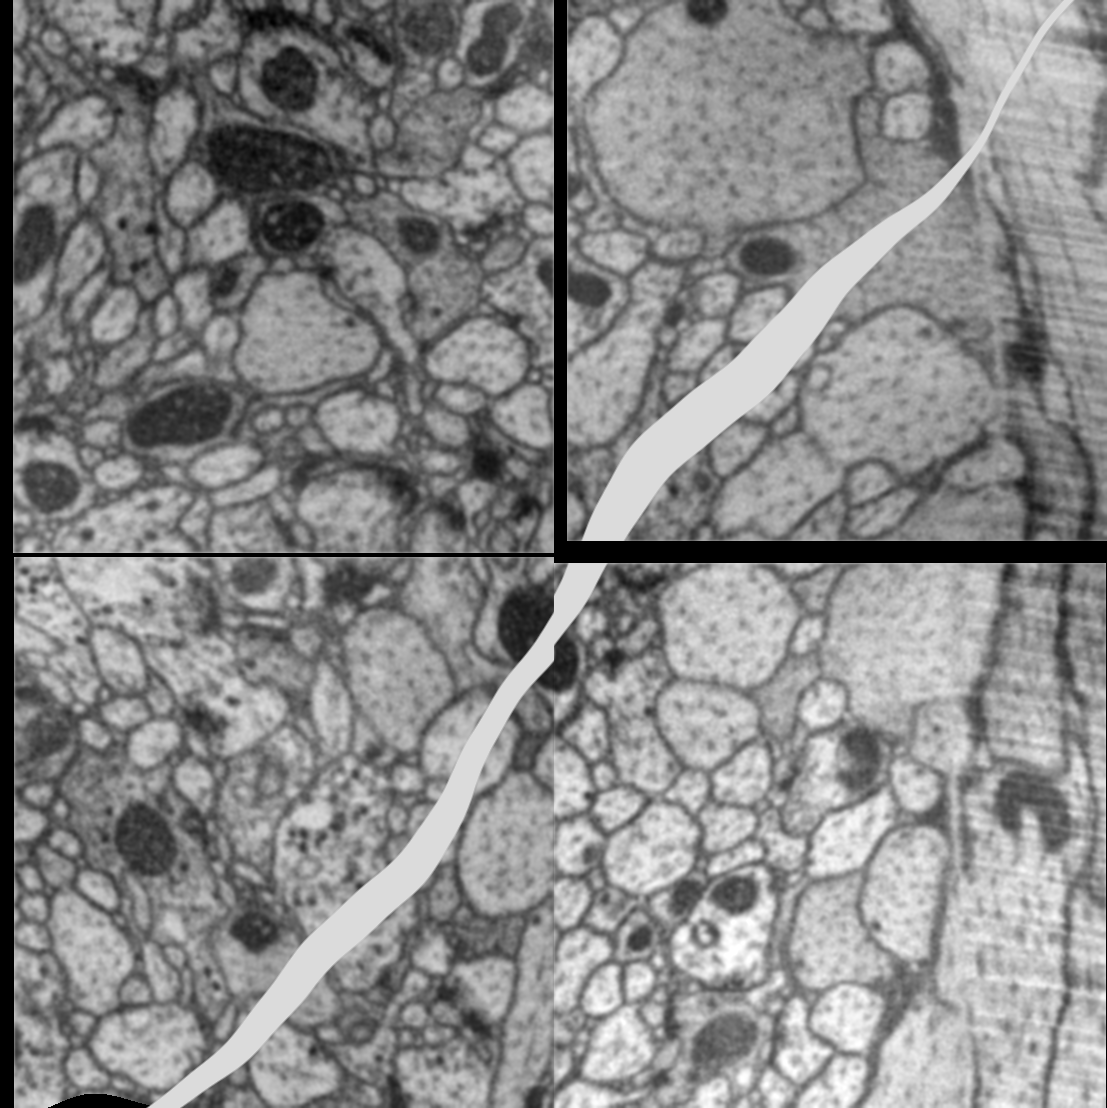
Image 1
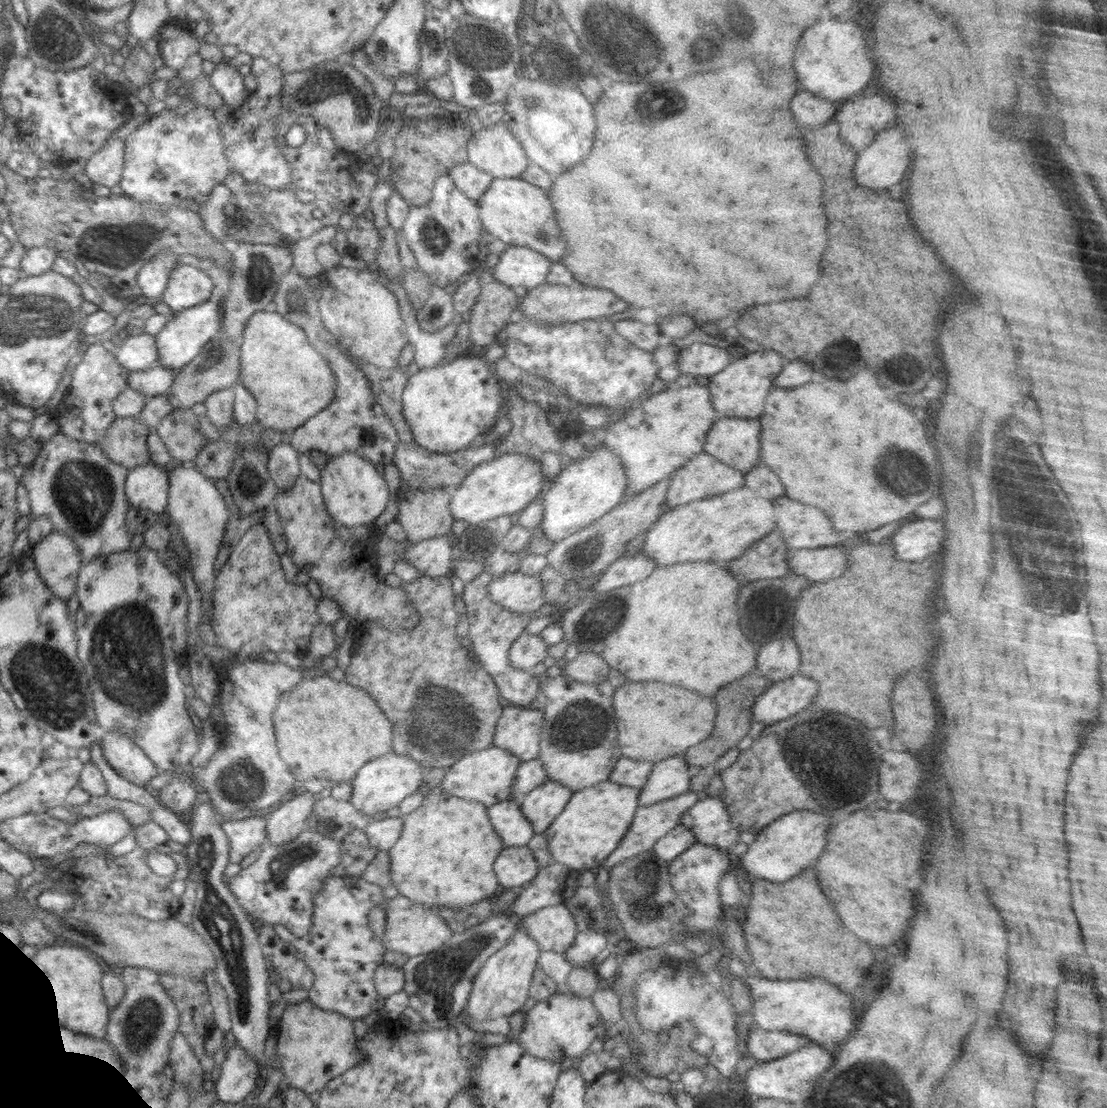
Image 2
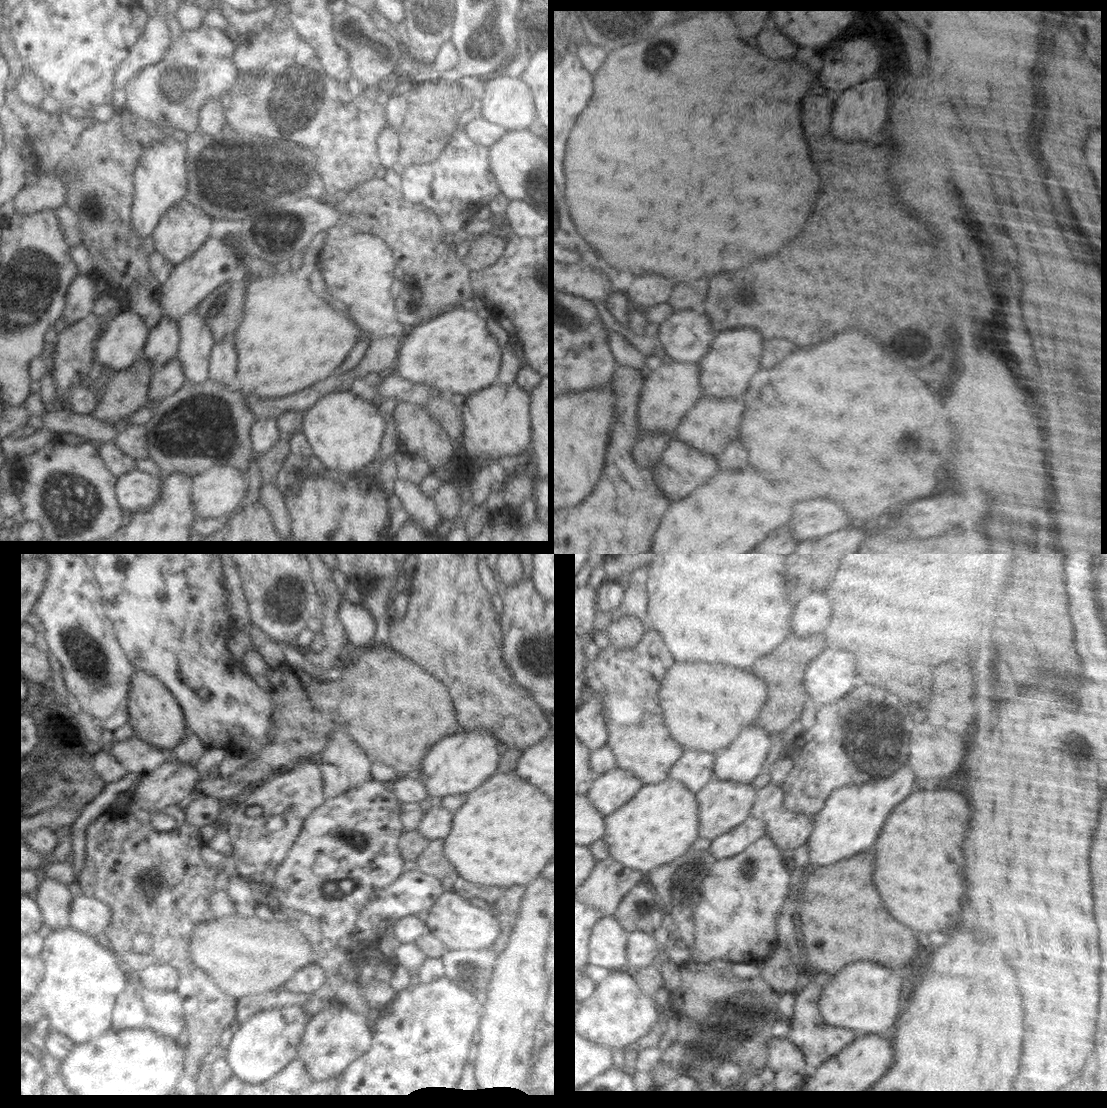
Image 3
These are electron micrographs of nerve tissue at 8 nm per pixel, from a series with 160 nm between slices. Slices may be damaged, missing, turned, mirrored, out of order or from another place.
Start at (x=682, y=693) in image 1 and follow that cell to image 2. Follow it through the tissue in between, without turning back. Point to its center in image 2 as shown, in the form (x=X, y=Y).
(x=657, y=722)

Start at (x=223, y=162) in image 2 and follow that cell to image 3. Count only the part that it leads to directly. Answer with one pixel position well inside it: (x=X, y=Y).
(x=198, y=66)

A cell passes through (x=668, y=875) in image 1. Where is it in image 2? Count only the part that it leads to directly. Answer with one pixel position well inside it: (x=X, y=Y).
(x=596, y=819)

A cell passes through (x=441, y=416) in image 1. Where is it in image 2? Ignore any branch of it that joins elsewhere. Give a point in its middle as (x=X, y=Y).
(x=424, y=514)

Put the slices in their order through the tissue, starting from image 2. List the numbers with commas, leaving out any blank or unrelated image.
2, 3, 1

